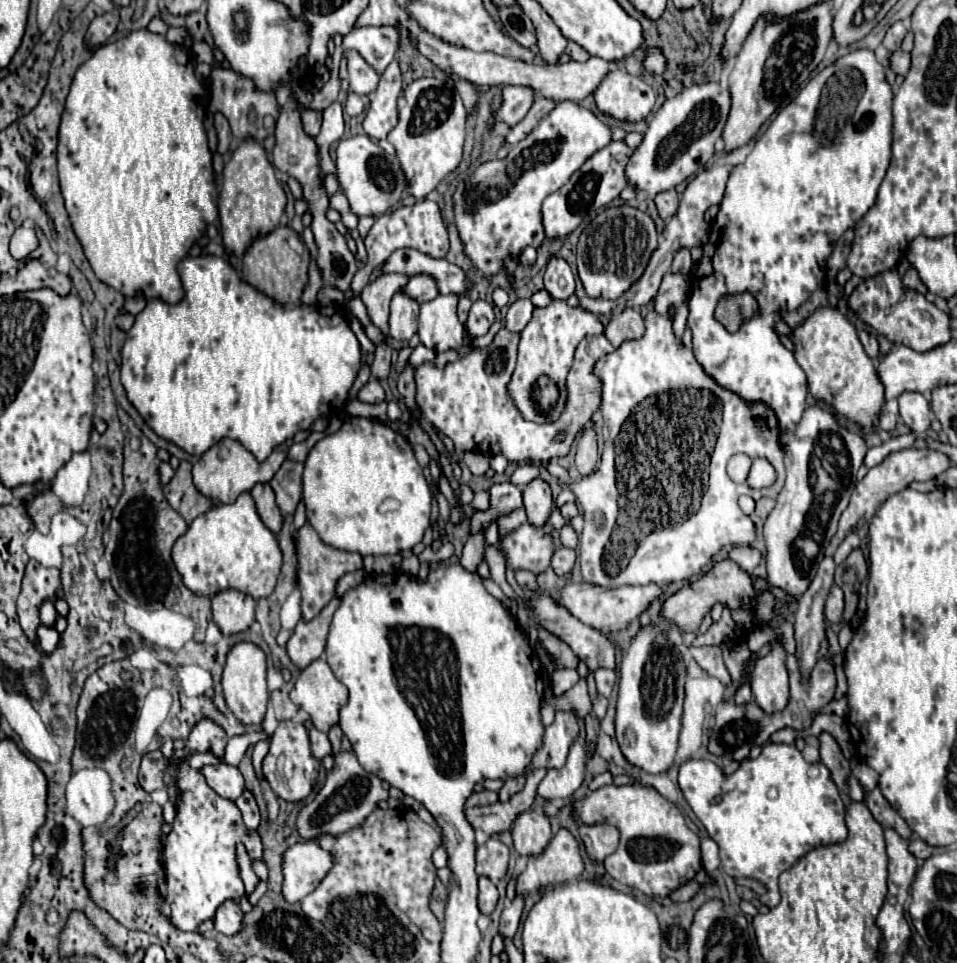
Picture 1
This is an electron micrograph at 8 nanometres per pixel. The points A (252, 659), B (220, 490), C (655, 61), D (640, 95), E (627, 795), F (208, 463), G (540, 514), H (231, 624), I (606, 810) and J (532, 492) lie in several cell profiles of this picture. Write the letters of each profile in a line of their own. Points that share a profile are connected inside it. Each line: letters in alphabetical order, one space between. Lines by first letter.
A
B F
C
D
E I
G J
H

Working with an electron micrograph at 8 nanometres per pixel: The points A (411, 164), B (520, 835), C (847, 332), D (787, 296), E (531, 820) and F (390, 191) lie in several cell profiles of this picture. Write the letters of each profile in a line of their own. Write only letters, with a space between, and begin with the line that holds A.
A
B E
C
D
F

